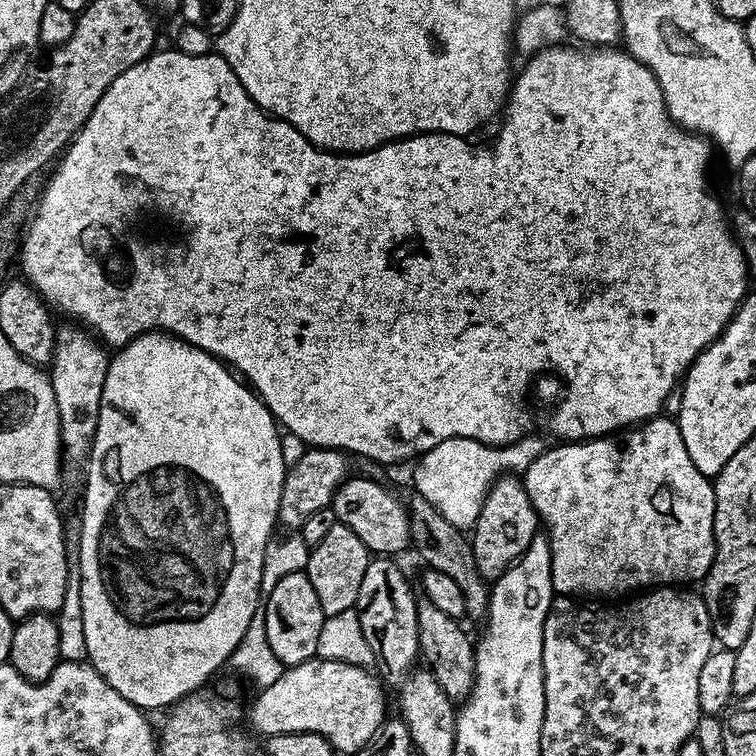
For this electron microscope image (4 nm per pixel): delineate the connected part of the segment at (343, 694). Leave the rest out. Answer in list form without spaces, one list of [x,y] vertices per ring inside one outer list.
[[[308,658],[301,659],[299,664],[293,664],[291,666],[285,667],[281,671],[280,677],[273,682],[270,686],[259,689],[255,694],[256,701],[253,702],[249,708],[246,708],[246,720],[252,723],[252,728],[256,732],[261,732],[261,737],[267,738],[272,735],[286,734],[287,732],[309,732],[310,734],[321,735],[322,738],[326,738],[326,742],[337,753],[348,752],[348,754],[354,754],[362,746],[366,746],[366,742],[370,742],[370,738],[374,738],[374,734],[379,730],[382,725],[384,725],[386,719],[386,713],[384,713],[384,688],[385,685],[382,683],[381,677],[379,675],[373,674],[367,668],[362,666],[354,666],[350,662],[338,662],[337,660],[321,660],[319,658],[313,658],[313,660],[308,660]]]

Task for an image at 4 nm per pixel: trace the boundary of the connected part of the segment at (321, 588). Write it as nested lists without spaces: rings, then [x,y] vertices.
[[[338,523],[327,532],[326,538],[322,538],[317,548],[309,551],[306,584],[307,587],[308,584],[312,587],[325,617],[337,616],[355,609],[358,590],[362,586],[362,577],[366,574],[369,559],[370,553],[362,538],[358,538],[354,530]]]

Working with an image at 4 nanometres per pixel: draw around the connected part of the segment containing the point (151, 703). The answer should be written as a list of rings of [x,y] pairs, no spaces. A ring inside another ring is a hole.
[[[143,332],[109,359],[106,386],[102,386],[98,430],[92,439],[92,452],[86,465],[88,481],[84,484],[78,561],[82,606],[78,609],[78,616],[80,628],[84,631],[84,648],[88,651],[87,663],[136,708],[164,710],[177,704],[182,697],[205,687],[208,679],[223,664],[225,667],[231,661],[232,652],[238,642],[242,642],[242,634],[246,634],[246,626],[250,626],[254,614],[261,607],[260,583],[264,555],[274,536],[272,527],[275,529],[278,524],[276,515],[286,471],[280,445],[281,435],[271,410],[247,383],[237,379],[215,356],[178,336],[167,332]]]

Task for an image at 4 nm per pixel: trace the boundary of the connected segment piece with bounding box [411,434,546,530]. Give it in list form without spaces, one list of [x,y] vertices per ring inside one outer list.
[[[526,434],[512,444],[499,446],[483,444],[474,438],[446,438],[446,442],[438,442],[438,446],[434,446],[415,461],[416,469],[412,472],[411,487],[418,494],[422,494],[422,498],[426,498],[426,502],[430,502],[430,506],[434,506],[434,510],[438,510],[442,518],[446,518],[446,522],[450,522],[455,528],[470,530],[476,524],[478,514],[482,510],[482,502],[488,497],[493,482],[505,474],[523,474],[530,462],[534,462],[534,458],[544,453],[545,447],[546,441],[532,434]]]

